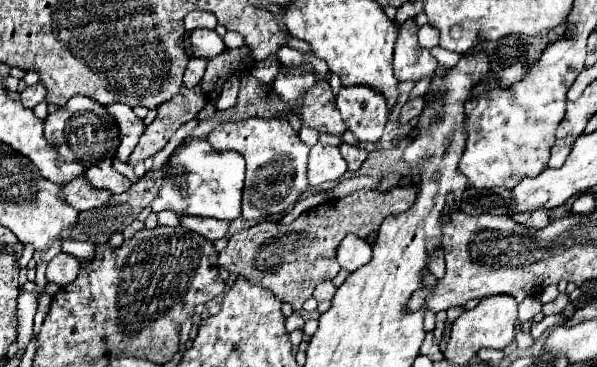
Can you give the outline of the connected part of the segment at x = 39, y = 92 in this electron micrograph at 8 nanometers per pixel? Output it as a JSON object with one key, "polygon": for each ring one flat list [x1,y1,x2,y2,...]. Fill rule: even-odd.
{"polygon":[[37,83,37,85,33,85,33,87,27,87,27,89,21,93,21,103,23,103,25,107,33,109,37,103,41,103,41,101,45,99,45,95,47,95,45,87,43,87,41,83]]}

